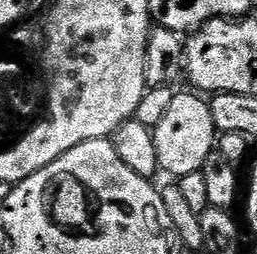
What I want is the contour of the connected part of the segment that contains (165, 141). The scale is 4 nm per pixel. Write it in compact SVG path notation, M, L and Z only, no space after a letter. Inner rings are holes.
M190 92L176 93L167 102L158 125L155 123L152 128L159 169L163 173L167 172L170 178L181 178L184 174L201 172L205 160L216 150L216 129L209 103L205 99L202 101L201 95Z

